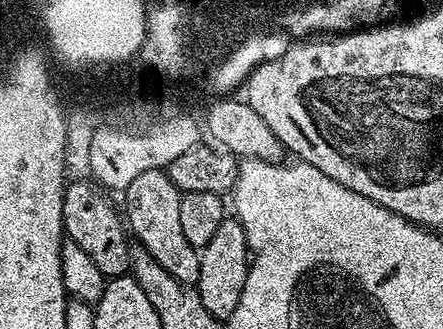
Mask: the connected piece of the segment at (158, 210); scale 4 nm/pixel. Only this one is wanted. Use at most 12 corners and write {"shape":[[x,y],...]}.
{"shape":[[165,168],[125,188],[133,240],[172,279],[200,279],[199,250],[180,228],[183,192]]}

